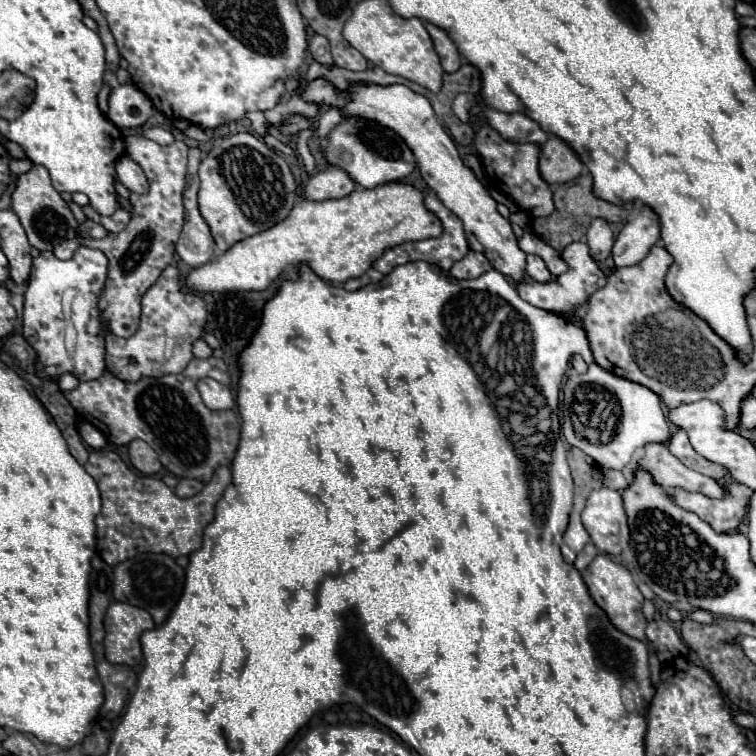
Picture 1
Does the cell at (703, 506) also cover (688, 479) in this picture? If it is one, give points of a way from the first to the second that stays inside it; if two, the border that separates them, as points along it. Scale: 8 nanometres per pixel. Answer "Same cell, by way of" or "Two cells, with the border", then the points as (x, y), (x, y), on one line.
Two cells, with the border (669, 491), (679, 488), (691, 493), (702, 493), (711, 499), (722, 499), (726, 495), (725, 484)

